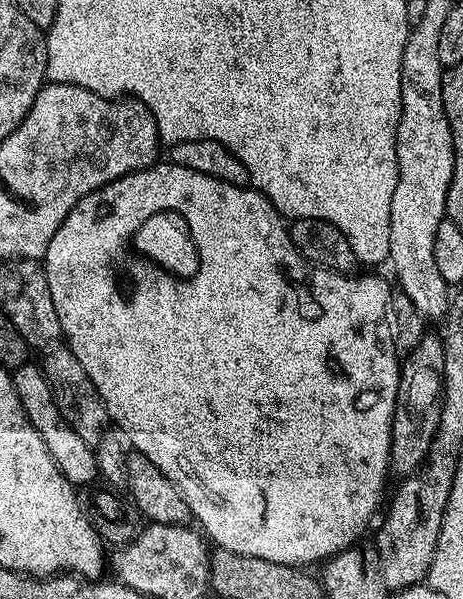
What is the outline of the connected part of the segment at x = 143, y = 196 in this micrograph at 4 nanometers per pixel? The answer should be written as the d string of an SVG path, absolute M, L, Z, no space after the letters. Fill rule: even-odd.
M161 160L152 166L131 172L127 176L114 182L108 182L107 185L100 186L95 192L83 196L83 200L79 200L79 204L75 204L75 208L71 208L67 220L63 220L63 224L59 224L59 232L55 232L55 236L51 236L51 244L47 244L43 265L47 284L51 288L51 300L55 300L55 312L59 312L59 324L64 341L67 343L69 351L75 356L75 360L79 360L79 364L83 364L87 376L91 376L91 384L95 384L99 396L105 402L106 415L112 421L114 418L115 426L127 434L136 453L147 456L147 460L151 460L151 464L155 464L155 468L159 468L159 472L163 472L163 476L170 478L181 489L181 494L189 505L190 515L195 519L195 522L197 518L196 525L200 527L204 537L214 547L239 552L243 556L255 556L259 560L271 560L275 564L309 568L312 562L324 563L333 555L350 549L356 543L353 541L364 532L365 525L372 520L373 513L376 512L377 505L381 502L381 493L385 490L385 477L390 477L391 474L389 469L391 424L393 423L397 385L401 379L399 355L393 348L393 328L389 308L391 289L389 290L388 284L383 279L376 278L373 272L365 272L369 274L357 278L358 276L339 274L332 270L318 268L297 251L289 235L286 219L260 190L254 190L248 185L236 186L230 182L207 176L203 172L183 168L168 160Z

